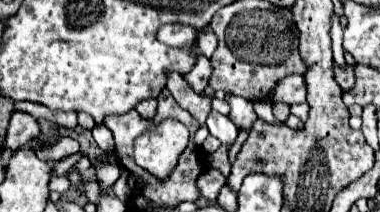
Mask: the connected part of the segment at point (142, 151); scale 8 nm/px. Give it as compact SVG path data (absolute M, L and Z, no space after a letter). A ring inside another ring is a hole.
M163 119L157 127L143 131L135 139L135 163L159 181L165 181L175 169L187 143L189 129L175 119Z

